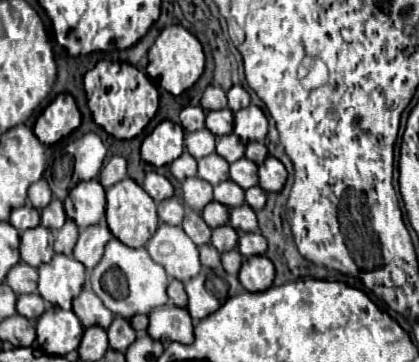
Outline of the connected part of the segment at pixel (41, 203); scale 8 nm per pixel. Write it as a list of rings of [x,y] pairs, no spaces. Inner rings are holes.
[[[41,179],[41,181],[37,181],[37,183],[33,183],[29,187],[29,201],[39,211],[45,209],[51,203],[51,189],[49,189],[49,185],[47,185],[45,179]]]

